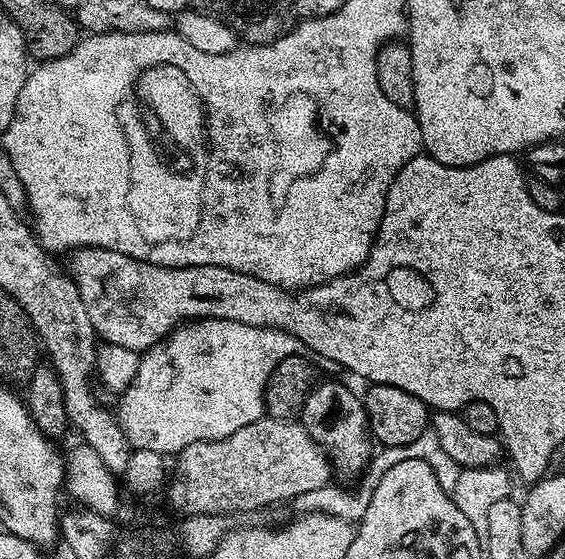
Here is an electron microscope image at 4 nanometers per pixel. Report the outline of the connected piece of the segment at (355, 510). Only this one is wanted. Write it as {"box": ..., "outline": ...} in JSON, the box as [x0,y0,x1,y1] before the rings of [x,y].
{"box":[291,430,462,522],"outline":[[[432,430],[425,431],[418,439],[413,440],[407,446],[389,446],[382,447],[369,461],[364,474],[358,481],[358,488],[341,488],[336,484],[330,484],[323,488],[317,488],[312,492],[303,492],[299,496],[293,498],[291,508],[297,514],[327,514],[339,516],[341,519],[347,519],[352,522],[358,522],[362,516],[366,514],[367,507],[371,502],[371,496],[374,494],[375,488],[379,484],[379,480],[383,478],[384,472],[399,464],[401,460],[417,459],[423,460],[424,463],[430,464],[436,474],[436,479],[439,480],[440,487],[444,491],[452,492],[455,490],[456,481],[461,475],[462,469],[451,460],[451,456],[443,451],[438,444],[438,438]]]}

